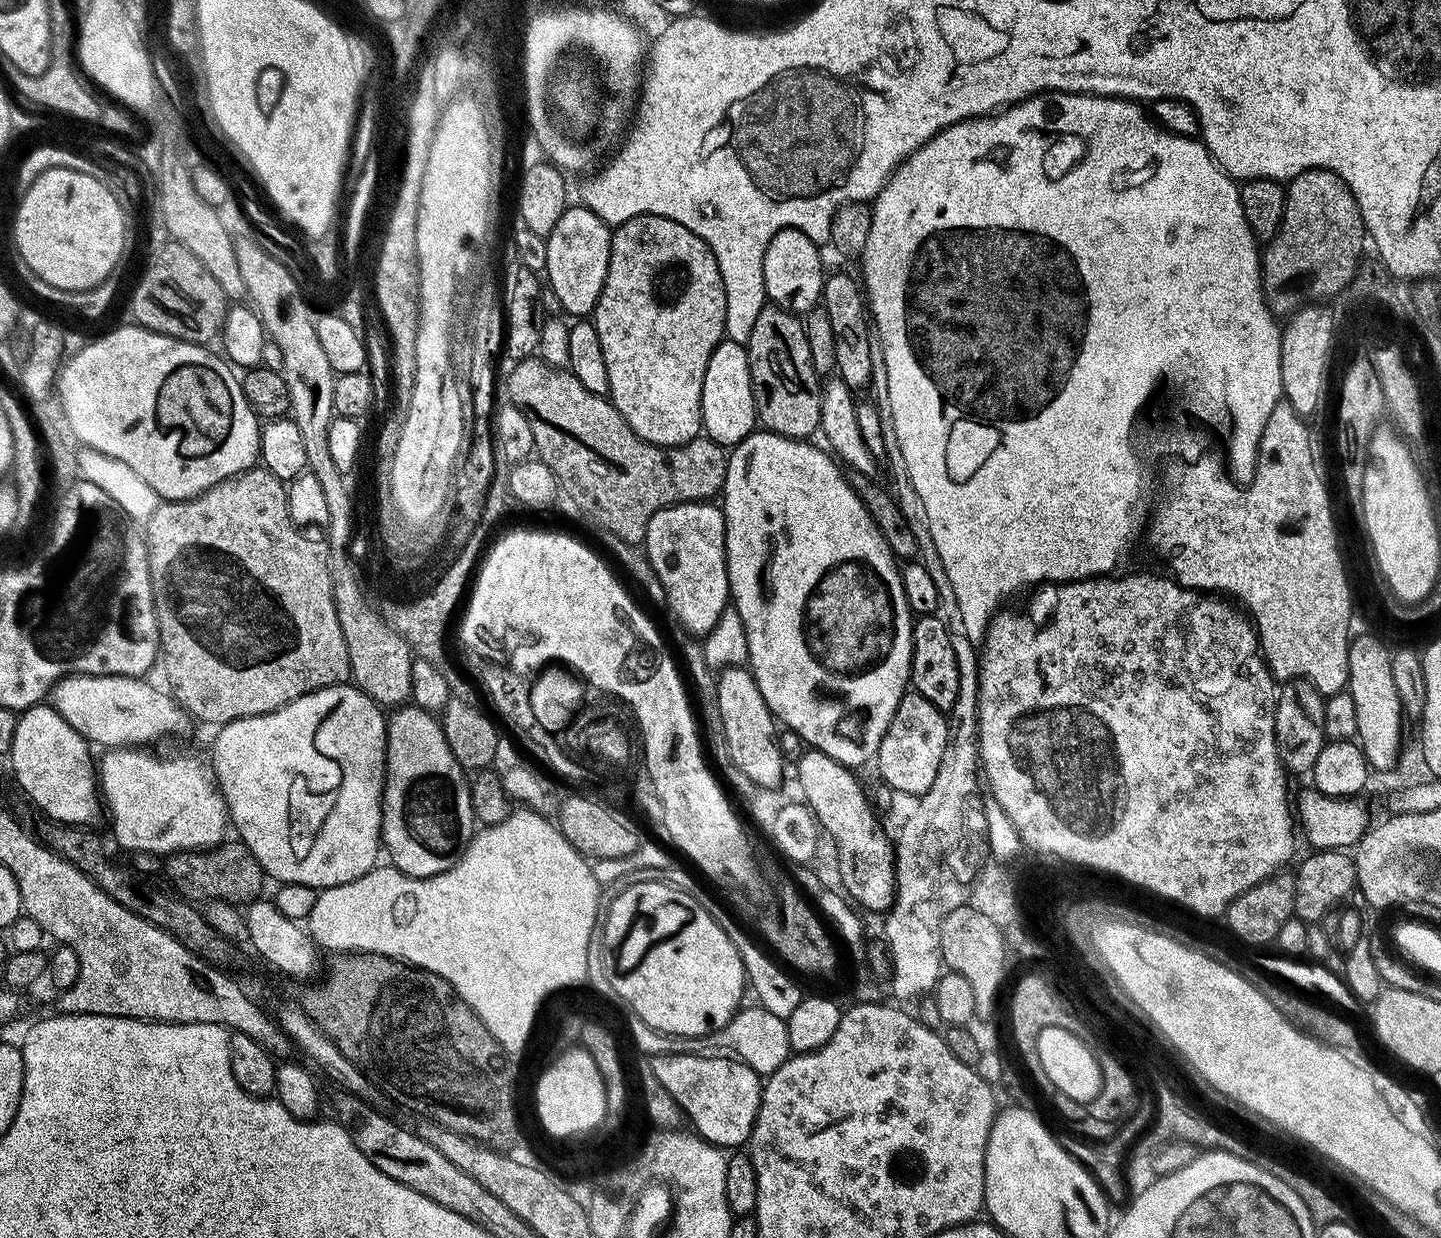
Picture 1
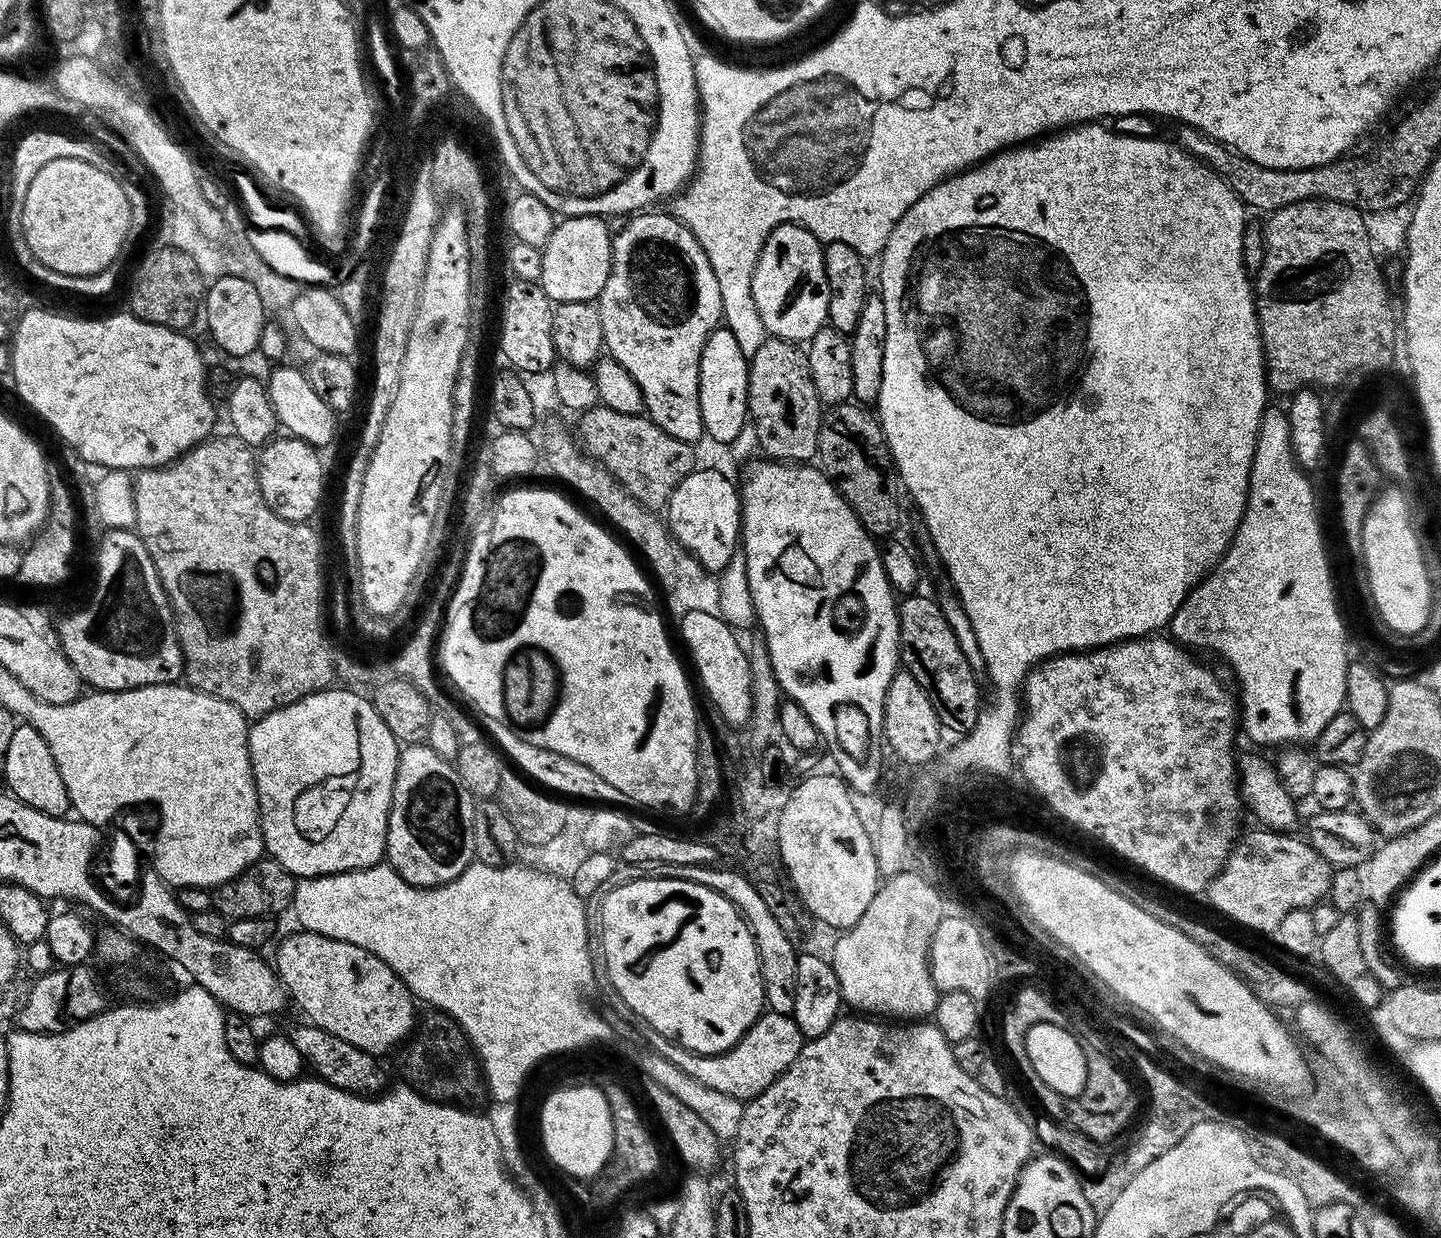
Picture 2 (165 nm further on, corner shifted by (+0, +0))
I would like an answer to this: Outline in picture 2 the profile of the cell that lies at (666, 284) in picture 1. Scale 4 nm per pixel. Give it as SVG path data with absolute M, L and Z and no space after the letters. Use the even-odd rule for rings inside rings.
M644 210L633 215L632 220L619 233L615 233L612 241L612 269L606 278L606 286L598 297L598 307L602 318L602 330L604 331L604 344L607 355L614 357L620 365L638 382L638 386L644 395L644 406L647 415L662 430L682 442L695 445L696 440L705 439L704 423L702 422L702 410L700 409L700 359L702 350L706 346L706 338L721 323L724 311L722 310L722 294L718 290L718 278L714 278L714 266L710 266L710 258L704 247L694 238L694 234L675 215L664 212L652 212L656 210Z

